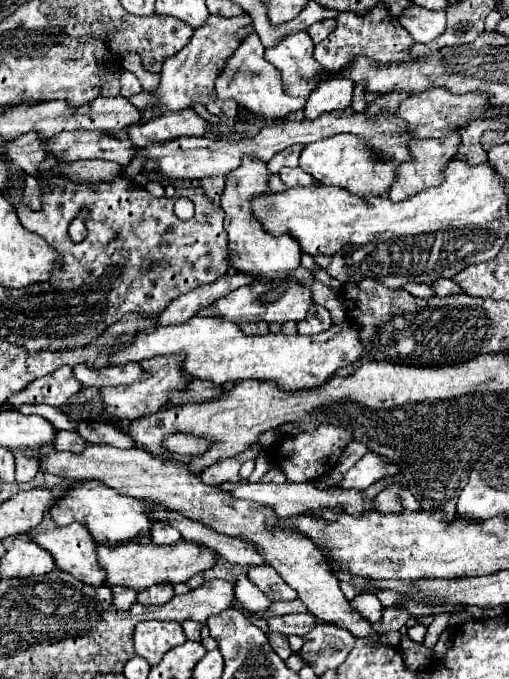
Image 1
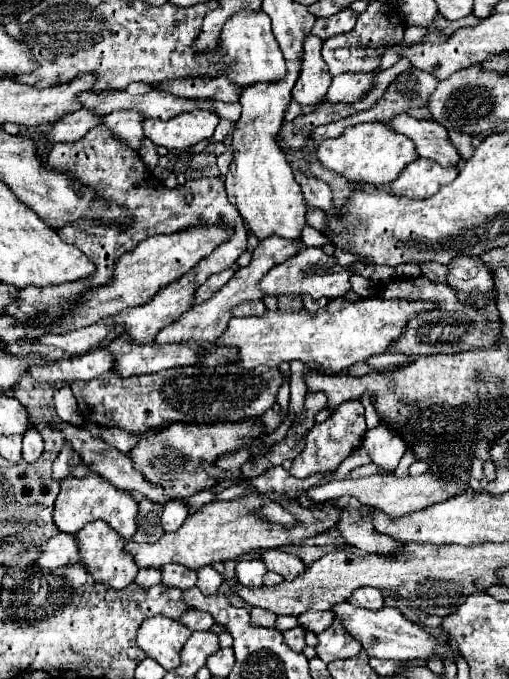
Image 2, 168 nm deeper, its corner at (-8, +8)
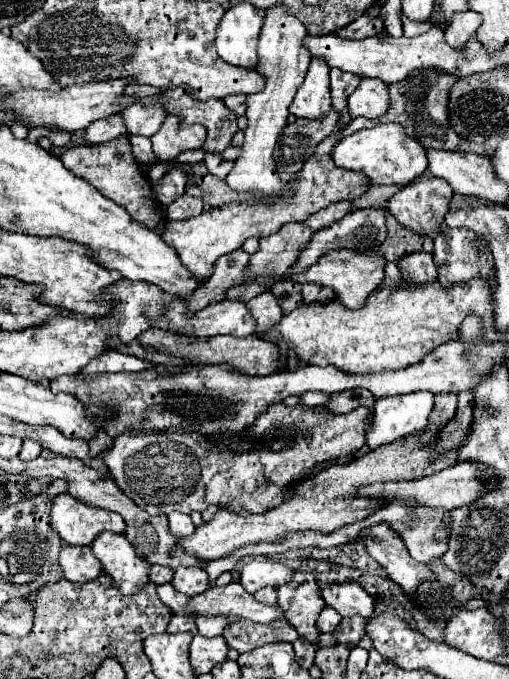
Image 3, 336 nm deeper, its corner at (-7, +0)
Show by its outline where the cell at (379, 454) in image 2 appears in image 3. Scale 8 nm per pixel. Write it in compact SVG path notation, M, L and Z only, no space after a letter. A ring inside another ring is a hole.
M412 392L400 396L380 398L374 404L374 426L368 432L368 448L374 450L382 444L410 436L426 428L428 414L434 404L432 392Z

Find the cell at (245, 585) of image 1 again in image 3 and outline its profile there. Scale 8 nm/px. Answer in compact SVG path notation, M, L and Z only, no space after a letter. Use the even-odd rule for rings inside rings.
M252 560L252 562L246 562L246 566L242 568L240 584L244 586L246 592L254 594L266 586L278 588L282 584L288 584L288 580L292 580L292 574L294 574L294 570L282 562Z

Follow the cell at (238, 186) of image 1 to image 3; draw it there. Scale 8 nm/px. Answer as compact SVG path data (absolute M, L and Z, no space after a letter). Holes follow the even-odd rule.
M276 4L272 8L266 10L266 20L264 20L264 28L260 34L260 42L258 42L258 66L256 70L266 78L266 86L262 92L258 94L250 94L248 96L248 128L246 128L246 138L244 138L244 146L242 146L242 156L236 160L232 172L228 174L226 182L232 190L244 194L256 194L262 192L264 196L282 196L282 184L272 160L272 152L276 146L276 140L282 132L282 128L286 126L286 118L288 118L288 106L294 100L296 90L300 88L300 84L304 82L304 76L308 72L308 64L310 64L310 52L302 46L304 38L306 38L306 28L300 24L300 20L296 20L288 8L284 8L282 4Z

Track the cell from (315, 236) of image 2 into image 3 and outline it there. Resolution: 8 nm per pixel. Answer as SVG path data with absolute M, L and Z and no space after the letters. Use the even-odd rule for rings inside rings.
M334 202L334 204L326 206L324 210L312 214L312 216L306 220L306 224L312 228L312 232L318 232L320 228L326 228L326 226L330 226L332 222L344 218L350 210L352 210L352 204L350 204L350 202Z

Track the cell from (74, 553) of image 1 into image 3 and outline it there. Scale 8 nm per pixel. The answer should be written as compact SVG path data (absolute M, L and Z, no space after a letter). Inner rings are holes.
M102 532L92 542L92 550L96 558L102 562L104 572L114 578L122 594L126 596L136 594L140 588L144 588L150 582L148 560L142 560L134 552L134 546L124 534Z

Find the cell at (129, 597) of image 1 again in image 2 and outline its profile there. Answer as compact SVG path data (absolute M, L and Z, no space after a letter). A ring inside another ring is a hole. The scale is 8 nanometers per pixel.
M141 568L135 576L135 584L141 588L151 588L161 582L161 572L157 568Z

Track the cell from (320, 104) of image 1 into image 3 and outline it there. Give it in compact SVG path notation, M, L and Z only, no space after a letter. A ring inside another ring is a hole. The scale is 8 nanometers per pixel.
M364 78L360 86L350 94L348 108L352 118L380 118L388 112L390 98L388 98L388 86L382 80L376 78Z

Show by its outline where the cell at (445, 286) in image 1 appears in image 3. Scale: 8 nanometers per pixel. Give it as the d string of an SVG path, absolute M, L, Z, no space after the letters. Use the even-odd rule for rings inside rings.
M428 252L406 254L396 264L400 268L402 278L408 284L428 284L436 278L436 266L434 266L432 254L428 254Z

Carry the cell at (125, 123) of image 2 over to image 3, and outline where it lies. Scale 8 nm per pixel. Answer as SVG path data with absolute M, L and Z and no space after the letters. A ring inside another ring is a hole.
M158 94L156 98L144 98L138 100L134 104L130 104L124 112L124 122L128 128L128 134L140 134L140 136L154 136L158 132L158 128L162 126L164 118L166 118L166 108L164 108L164 100Z

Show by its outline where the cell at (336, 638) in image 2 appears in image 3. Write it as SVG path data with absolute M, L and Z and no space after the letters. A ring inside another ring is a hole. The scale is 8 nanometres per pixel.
M352 616L352 618L342 618L340 626L336 628L336 638L338 644L348 644L348 646L356 646L358 640L366 634L366 618L362 616Z

